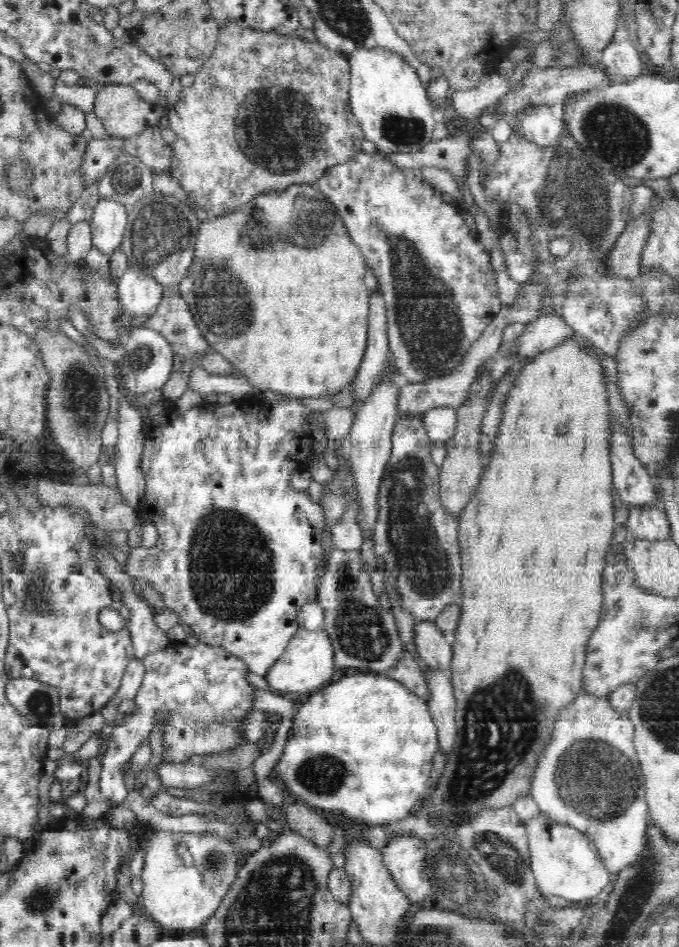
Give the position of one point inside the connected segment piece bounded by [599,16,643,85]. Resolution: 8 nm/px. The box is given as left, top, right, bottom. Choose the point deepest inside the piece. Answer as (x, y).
(620, 58)

